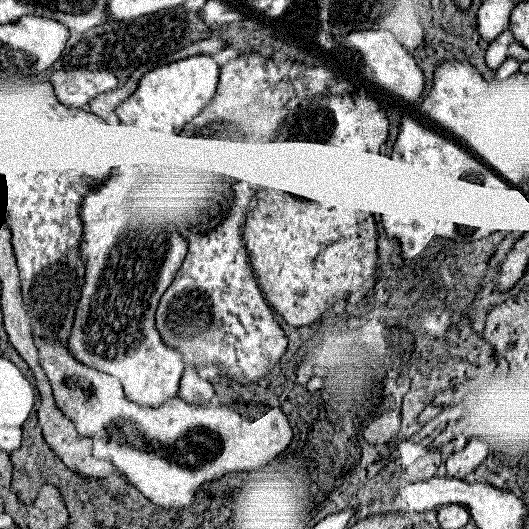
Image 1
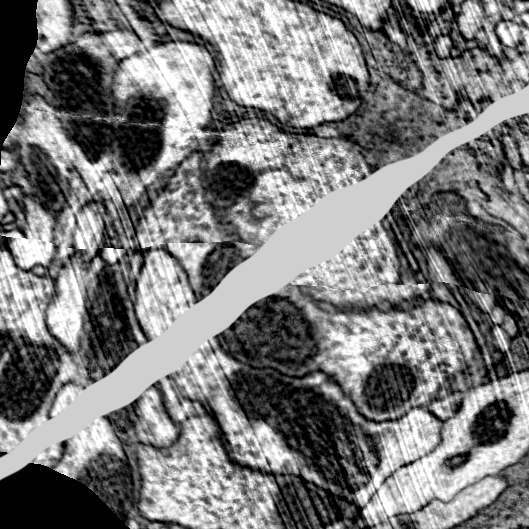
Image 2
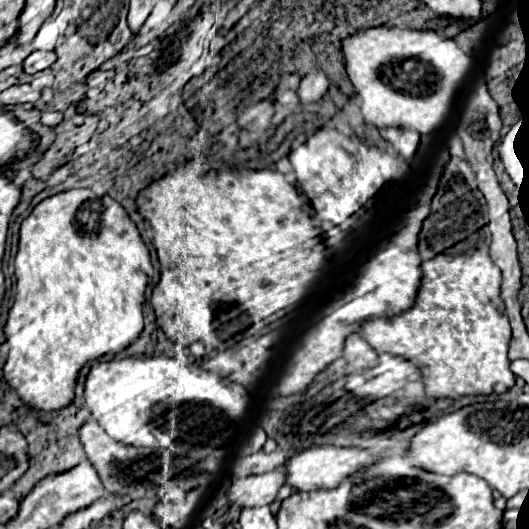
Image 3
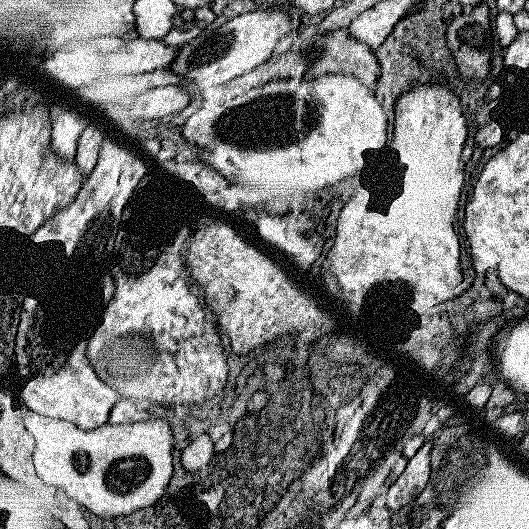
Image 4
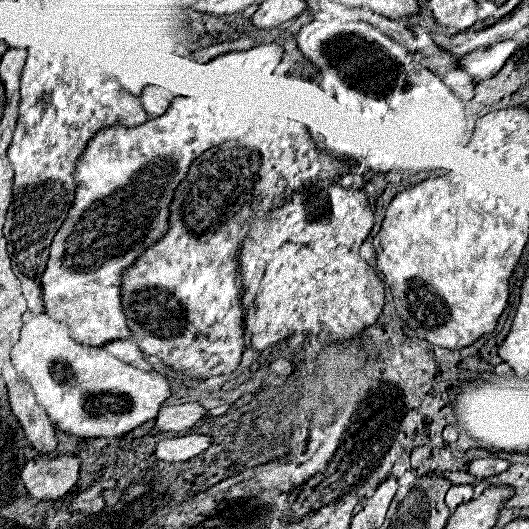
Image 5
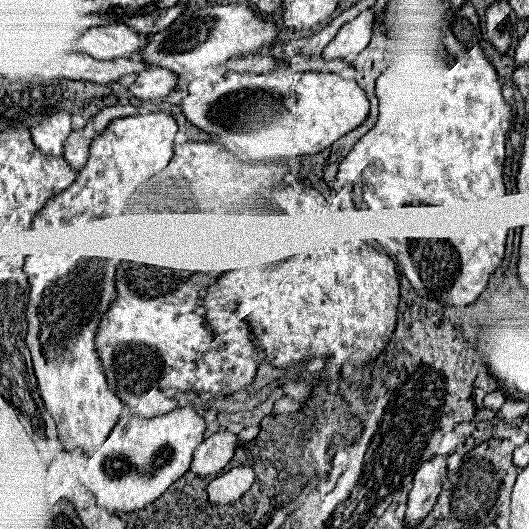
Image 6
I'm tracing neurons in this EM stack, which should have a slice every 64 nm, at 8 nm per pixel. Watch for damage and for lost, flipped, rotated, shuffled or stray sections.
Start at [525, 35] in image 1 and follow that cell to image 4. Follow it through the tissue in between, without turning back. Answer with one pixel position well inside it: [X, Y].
[519, 56]

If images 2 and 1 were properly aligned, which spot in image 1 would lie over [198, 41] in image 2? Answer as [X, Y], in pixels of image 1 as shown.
[423, 86]

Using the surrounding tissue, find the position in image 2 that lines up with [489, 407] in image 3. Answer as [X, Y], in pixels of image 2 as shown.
[128, 487]

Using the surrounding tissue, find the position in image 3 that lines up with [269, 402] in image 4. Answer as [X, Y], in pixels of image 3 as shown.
[238, 111]

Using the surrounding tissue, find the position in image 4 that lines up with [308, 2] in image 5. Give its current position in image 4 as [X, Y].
[182, 96]

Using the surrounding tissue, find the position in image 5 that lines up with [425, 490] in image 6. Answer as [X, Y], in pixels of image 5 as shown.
[382, 498]

